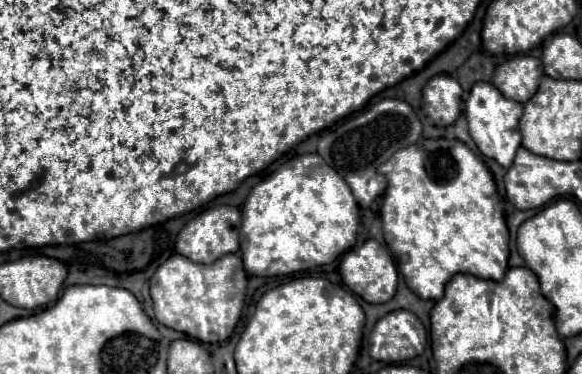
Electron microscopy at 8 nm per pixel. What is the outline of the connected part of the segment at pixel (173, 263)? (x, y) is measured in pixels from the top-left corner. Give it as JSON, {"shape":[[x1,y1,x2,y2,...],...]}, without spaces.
{"shape":[[172,254,150,278,150,296,156,320,176,332,204,342,224,342,236,328,246,294,246,272,238,254,226,254,206,266,196,264,180,254]]}

